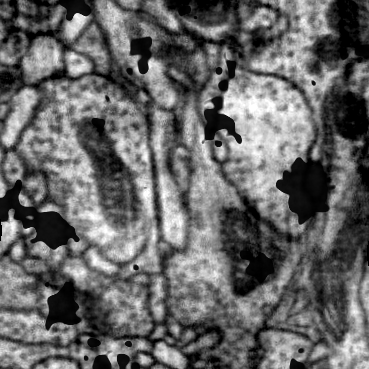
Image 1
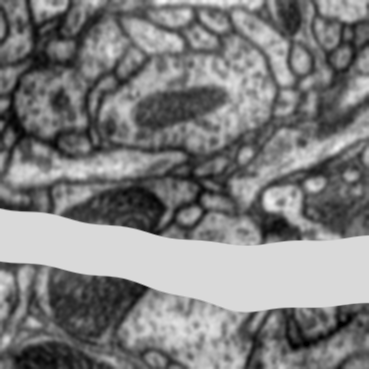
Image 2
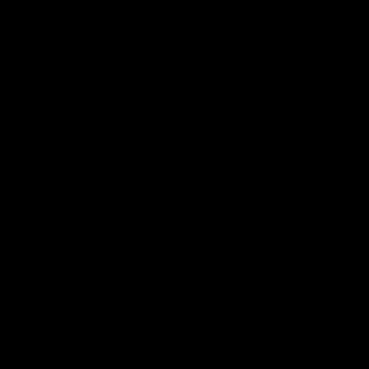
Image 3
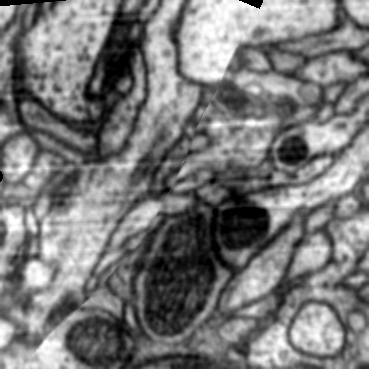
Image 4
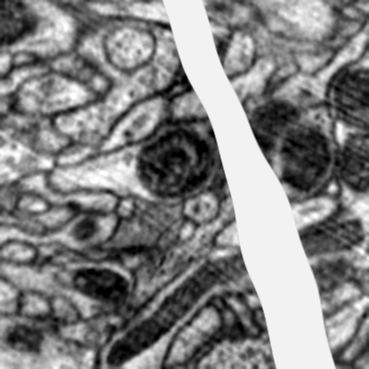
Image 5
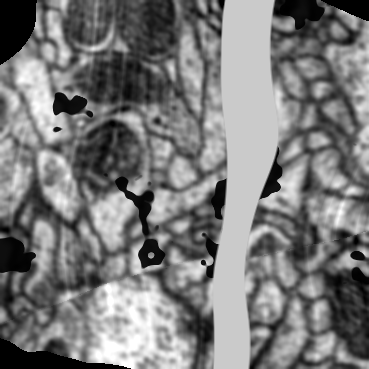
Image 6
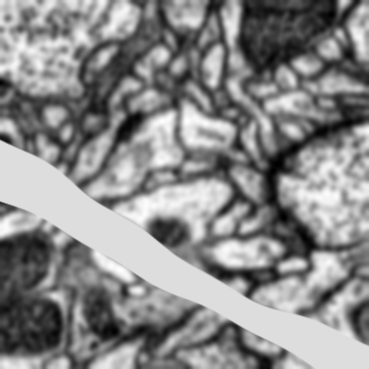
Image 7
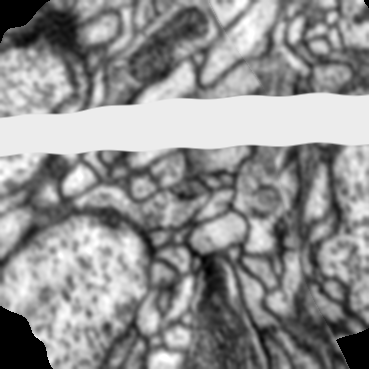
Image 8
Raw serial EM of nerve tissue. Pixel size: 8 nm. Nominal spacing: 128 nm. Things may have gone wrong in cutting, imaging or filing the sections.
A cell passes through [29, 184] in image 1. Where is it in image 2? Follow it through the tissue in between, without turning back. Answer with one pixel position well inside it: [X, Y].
[199, 38]

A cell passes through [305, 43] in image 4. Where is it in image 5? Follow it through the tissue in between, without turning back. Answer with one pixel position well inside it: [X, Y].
[94, 331]

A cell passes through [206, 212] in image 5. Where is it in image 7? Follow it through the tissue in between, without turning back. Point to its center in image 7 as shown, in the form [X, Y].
[156, 179]

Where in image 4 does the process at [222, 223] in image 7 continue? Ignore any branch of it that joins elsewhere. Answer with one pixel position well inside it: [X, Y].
[347, 206]

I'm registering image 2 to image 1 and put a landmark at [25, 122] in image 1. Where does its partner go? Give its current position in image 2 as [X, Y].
[243, 29]

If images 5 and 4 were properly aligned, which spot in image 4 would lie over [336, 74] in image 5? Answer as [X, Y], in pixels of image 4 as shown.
[134, 357]

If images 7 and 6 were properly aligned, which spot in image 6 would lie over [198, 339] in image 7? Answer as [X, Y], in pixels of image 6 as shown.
[7, 156]

